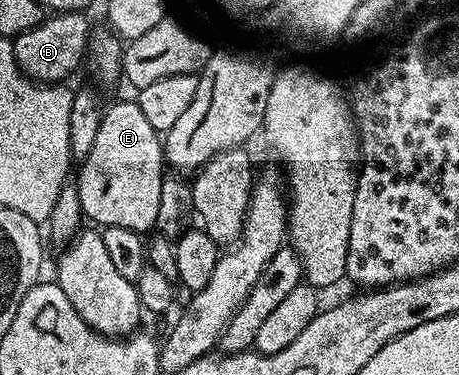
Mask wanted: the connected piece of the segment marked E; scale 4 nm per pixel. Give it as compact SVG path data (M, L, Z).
M125 100L122 104L113 104L108 109L107 107L101 113L101 121L99 122L98 134L95 135L95 142L92 143L91 152L87 154L84 160L80 161L79 169L75 172L75 185L78 190L79 202L81 203L81 215L86 221L94 220L95 223L101 224L102 229L110 228L111 226L123 226L132 232L142 234L148 233L148 228L152 229L159 218L159 190L161 189L161 179L167 175L167 165L165 163L165 155L163 153L163 140L156 130L147 122L143 112L139 110L139 106L132 100Z

